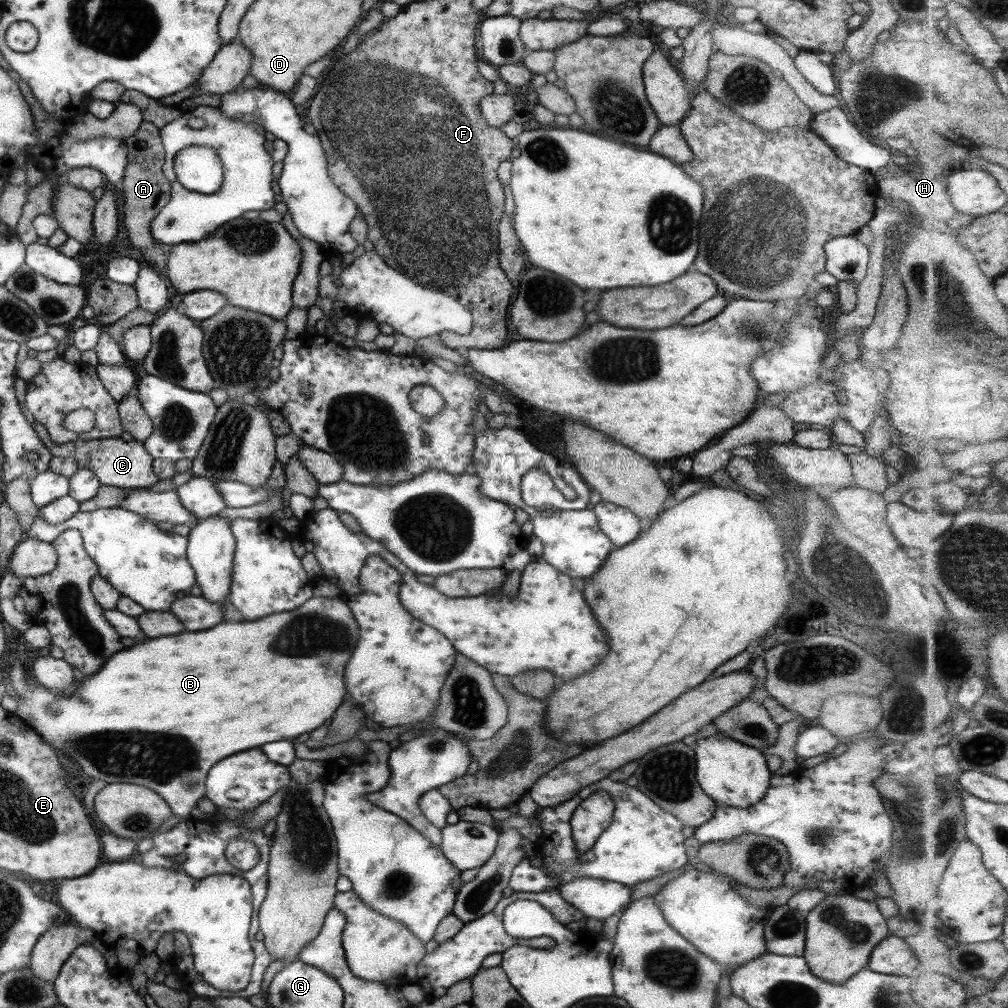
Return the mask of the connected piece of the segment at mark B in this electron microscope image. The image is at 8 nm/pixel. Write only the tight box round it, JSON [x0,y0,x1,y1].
[7,596,359,821]

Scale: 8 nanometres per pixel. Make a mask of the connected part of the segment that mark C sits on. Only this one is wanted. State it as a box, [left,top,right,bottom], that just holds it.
[33,422,158,489]

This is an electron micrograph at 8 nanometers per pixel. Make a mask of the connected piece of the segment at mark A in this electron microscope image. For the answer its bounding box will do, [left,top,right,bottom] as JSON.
[121,121,170,276]

